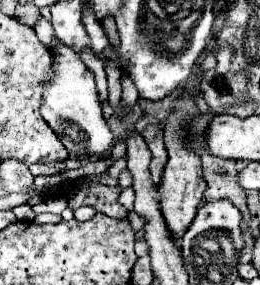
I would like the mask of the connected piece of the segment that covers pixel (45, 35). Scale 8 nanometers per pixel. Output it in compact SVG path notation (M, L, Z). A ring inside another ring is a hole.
M39 18L39 20L35 22L35 32L37 32L39 40L41 40L45 46L49 46L49 42L51 42L51 36L53 36L51 22L49 22L49 20L45 20L45 18Z

